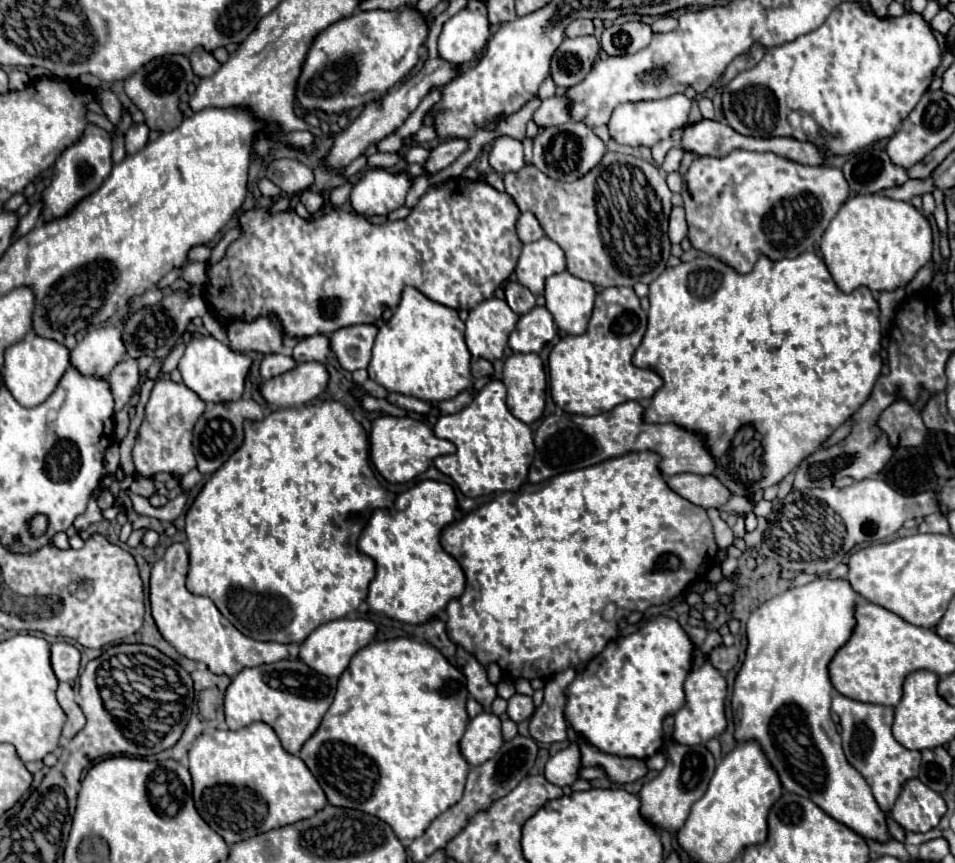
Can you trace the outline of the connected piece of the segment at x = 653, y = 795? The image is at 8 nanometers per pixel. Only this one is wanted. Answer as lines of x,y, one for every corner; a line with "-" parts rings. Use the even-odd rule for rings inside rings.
670,714
664,720
664,742
660,748
660,752
666,756
666,766
658,774
658,778
650,780
640,790
642,816
646,820
650,820
654,826
668,830
670,834
674,834
676,830
682,828
682,824
688,818
692,802
696,802
698,798
704,796
708,782
716,770
716,760
704,744
702,744
702,748
688,748
688,746
682,746
672,740
672,722
674,722
674,716

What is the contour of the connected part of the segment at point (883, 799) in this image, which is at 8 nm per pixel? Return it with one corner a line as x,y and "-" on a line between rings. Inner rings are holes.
834,694
832,710
840,718
840,728
842,728
840,736
842,736
842,746
844,746
846,758
868,780
868,786
872,788
872,794
874,794
878,806
884,812
890,812
902,790
902,784
908,782
910,778
918,776
920,752
912,752
894,740
892,730
890,730
892,722
894,722
892,706
866,704
866,702
846,698
842,694
-
862,748
864,748
864,754
862,754

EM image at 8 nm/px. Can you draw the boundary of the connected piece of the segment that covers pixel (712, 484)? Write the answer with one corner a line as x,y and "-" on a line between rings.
676,474
666,478
668,486
678,492
682,498
698,504
702,508
720,508
732,496
730,490
716,476
698,476
698,474

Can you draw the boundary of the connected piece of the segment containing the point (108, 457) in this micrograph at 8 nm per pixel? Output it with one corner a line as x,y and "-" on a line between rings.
112,443
105,452
104,466
105,470
111,476
114,476
120,463
119,444

